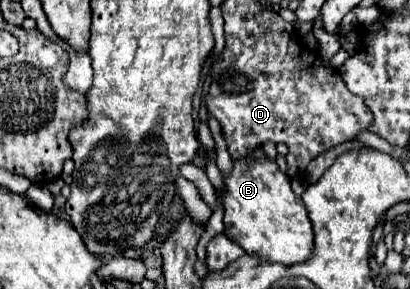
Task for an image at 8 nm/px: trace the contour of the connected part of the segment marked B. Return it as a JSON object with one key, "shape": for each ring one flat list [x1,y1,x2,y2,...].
{"shape":[[261,148,253,150,243,160,233,162,233,170,223,176,225,182,225,194,221,198,223,204,223,224,225,224,225,234,237,242,247,254,259,254,265,260,271,262,281,262,285,266,297,264,307,260,313,252,313,228,311,220,307,216,307,208,303,200,291,190,291,180,279,170,275,160,269,160]]}

